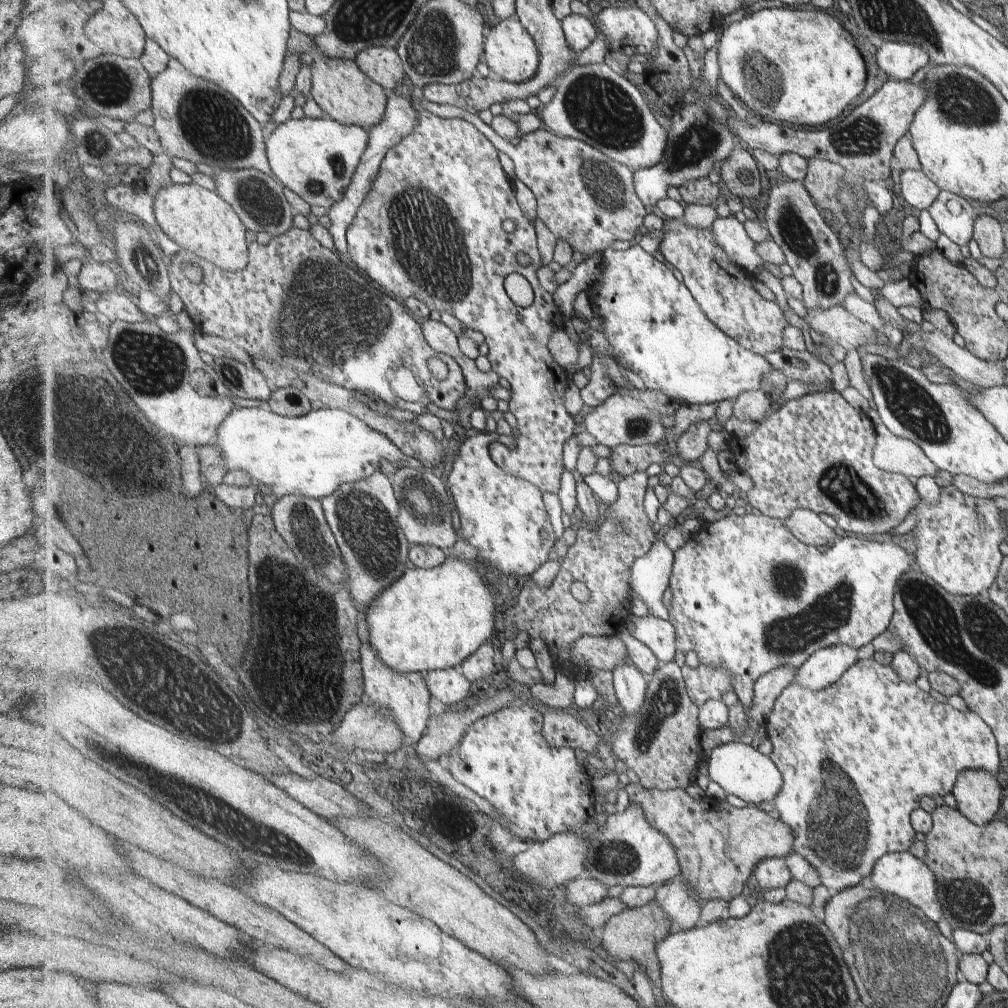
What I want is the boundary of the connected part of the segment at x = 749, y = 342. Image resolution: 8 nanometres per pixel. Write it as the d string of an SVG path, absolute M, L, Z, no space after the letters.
M668 219L663 228L663 239L659 246L661 254L683 276L684 284L694 294L701 309L707 317L718 325L730 338L737 341L744 348L764 355L775 350L781 350L785 344L784 332L790 325L781 306L775 301L765 300L753 287L755 278L746 272L741 265L736 264L724 251L711 229L697 229L687 225L683 219Z

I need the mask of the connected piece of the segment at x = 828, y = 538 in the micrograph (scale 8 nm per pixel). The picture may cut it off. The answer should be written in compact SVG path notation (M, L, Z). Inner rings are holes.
M812 510L795 511L784 522L789 524L787 528L791 528L791 532L805 544L833 548L841 542L841 537L835 533L834 528L829 528L823 518Z

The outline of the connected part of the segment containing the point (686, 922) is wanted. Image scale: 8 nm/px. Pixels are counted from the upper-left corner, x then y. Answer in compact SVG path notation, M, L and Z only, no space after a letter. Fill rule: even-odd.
M681 878L664 883L657 890L654 900L670 921L672 933L693 929L697 920L701 918L704 902L693 897L690 890Z

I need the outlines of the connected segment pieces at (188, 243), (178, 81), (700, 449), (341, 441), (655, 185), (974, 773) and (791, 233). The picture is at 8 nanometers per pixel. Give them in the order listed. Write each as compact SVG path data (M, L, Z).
M176 184L159 190L154 197L157 226L181 249L208 261L226 272L244 271L250 263L247 228L242 218L216 190L201 188L199 184Z
M171 59L167 70L152 80L152 96L152 113L154 117L153 129L160 139L162 153L170 155L171 157L190 161L194 164L205 164L216 171L223 169L258 169L263 173L269 173L271 176L275 177L272 169L270 168L270 162L266 148L268 134L265 132L265 129L230 93L227 93L217 84L195 77L191 72L186 70L185 65L181 65L177 60Z
M701 420L701 422L691 424L690 427L677 438L677 455L686 463L701 458L701 456L705 454L705 450L709 448L707 440L709 440L711 431L713 430L711 426L709 426L708 420Z
M267 405L259 408L235 407L231 416L227 416L227 420L219 426L215 449L223 451L222 456L229 469L246 472L253 485L263 484L279 498L295 494L324 499L343 483L361 482L381 472L381 460L395 464L401 460L410 468L423 466L419 460L407 456L401 448L397 448L387 436L367 426L367 422L362 422L345 410L325 407L300 417L285 417L273 412Z
M691 48L687 50L687 56L689 56L693 78L698 78L694 80L693 88L701 93L701 96L697 98L697 102L685 106L683 110L671 118L671 124L667 129L666 154L659 164L634 172L636 192L646 206L657 207L657 204L669 197L668 191L671 188L679 189L693 180L699 181L707 178L711 174L711 170L718 170L718 167L742 145L742 141L734 134L728 124L730 109L700 84L705 56L697 54Z
M971 769L962 771L958 776L958 782L955 783L953 795L955 806L967 820L974 822L977 825L986 825L995 816L997 808L999 808L999 784L993 776L989 776L993 772L987 772L982 769Z
M790 179L779 182L770 193L765 220L771 238L783 250L786 264L803 287L803 304L809 312L838 307L849 294L856 292L855 284L851 284L853 274L845 256L844 239L826 221L804 182Z

